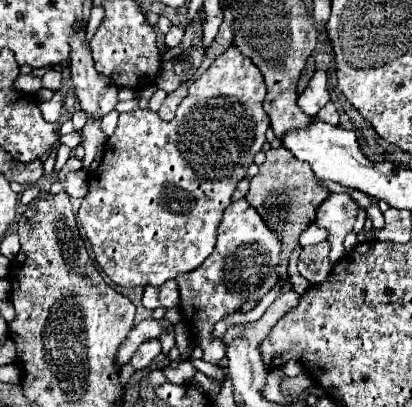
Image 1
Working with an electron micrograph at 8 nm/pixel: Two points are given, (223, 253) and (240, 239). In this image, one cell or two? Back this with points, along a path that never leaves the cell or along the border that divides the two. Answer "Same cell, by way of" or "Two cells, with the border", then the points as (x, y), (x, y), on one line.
Same cell, by way of (231, 247)

